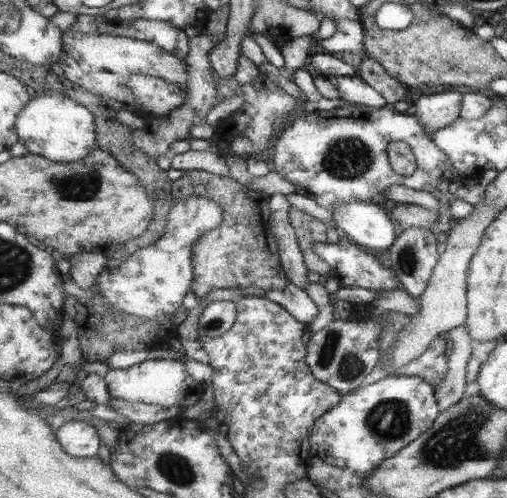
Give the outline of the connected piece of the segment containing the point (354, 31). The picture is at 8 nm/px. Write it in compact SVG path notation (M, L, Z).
M333 17L336 23L336 32L327 39L316 39L317 43L330 54L332 53L353 53L361 56L361 59L367 57L364 41L364 26L359 20L350 18Z

